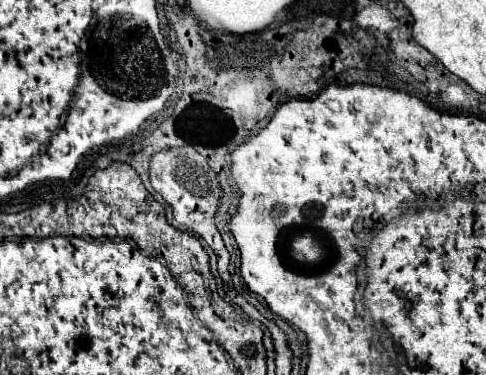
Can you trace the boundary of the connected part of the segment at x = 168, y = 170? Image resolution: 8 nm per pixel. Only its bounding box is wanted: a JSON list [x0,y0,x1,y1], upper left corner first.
[150,146,230,282]

